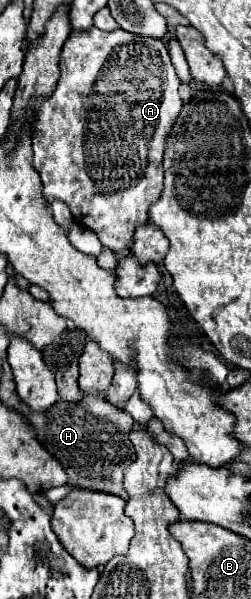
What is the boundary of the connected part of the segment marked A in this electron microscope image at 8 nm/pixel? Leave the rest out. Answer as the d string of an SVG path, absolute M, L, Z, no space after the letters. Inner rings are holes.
M91 26L85 32L71 32L67 42L63 44L59 68L61 68L61 76L59 76L57 88L47 100L43 100L41 110L37 114L37 122L35 122L35 130L33 130L33 168L41 176L43 196L45 196L47 202L63 200L71 208L75 222L93 230L99 236L99 240L105 248L119 252L133 240L135 224L149 220L149 208L161 196L161 188L163 188L163 168L161 168L161 164L163 164L163 154L165 154L165 140L171 134L171 128L173 128L173 124L175 124L175 120L181 112L181 98L179 98L181 80L175 74L175 68L171 64L171 56L169 56L165 42L155 40L155 38L137 36L137 34L125 32L121 28L111 30L111 32L103 32L95 26Z

